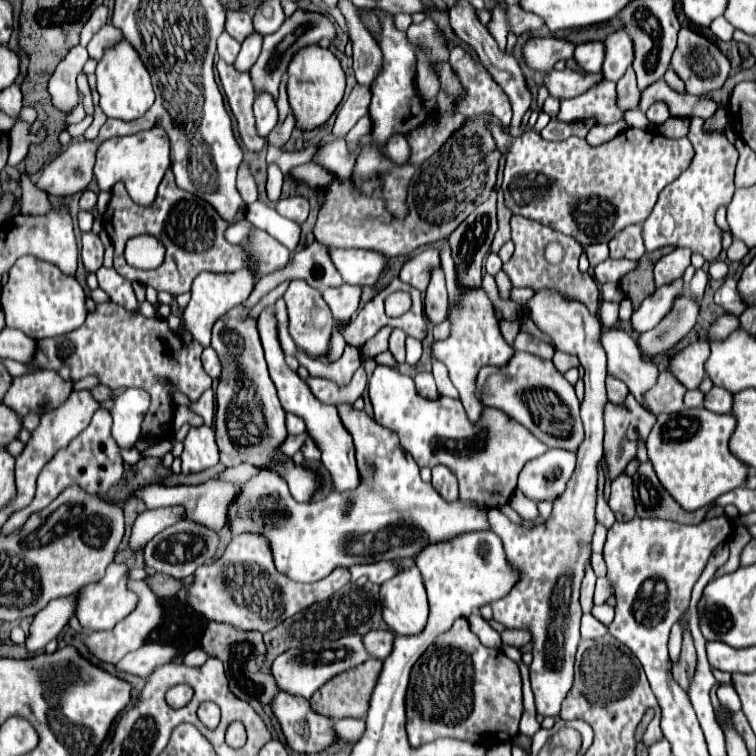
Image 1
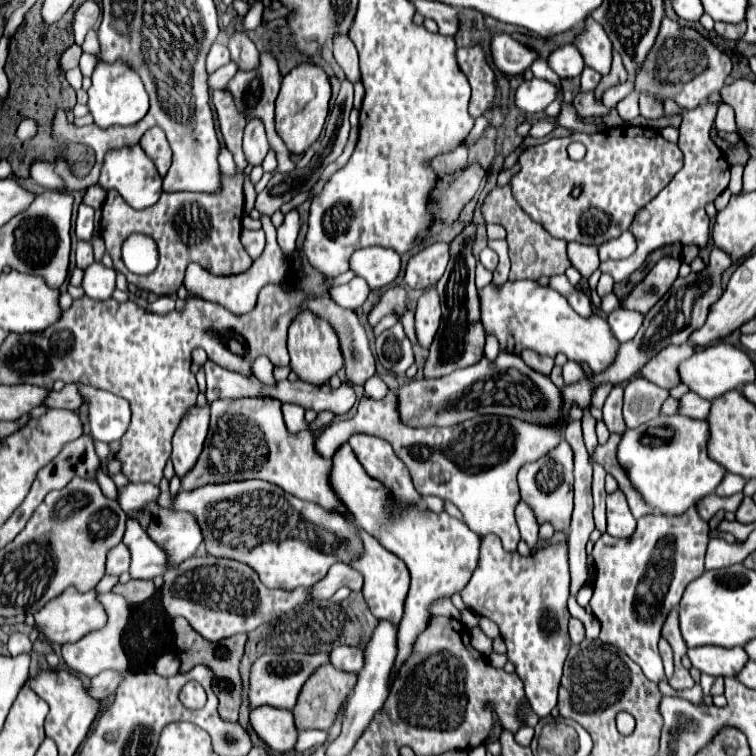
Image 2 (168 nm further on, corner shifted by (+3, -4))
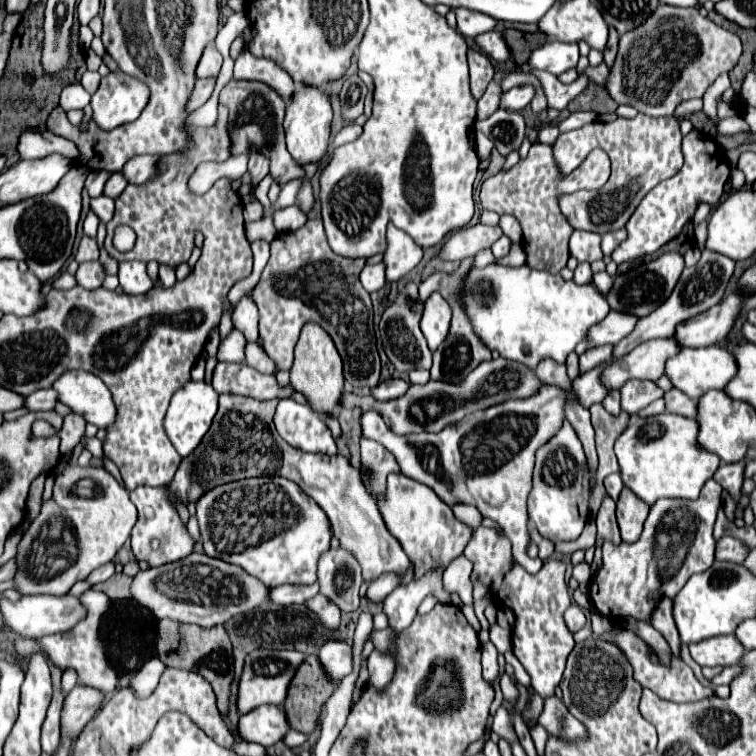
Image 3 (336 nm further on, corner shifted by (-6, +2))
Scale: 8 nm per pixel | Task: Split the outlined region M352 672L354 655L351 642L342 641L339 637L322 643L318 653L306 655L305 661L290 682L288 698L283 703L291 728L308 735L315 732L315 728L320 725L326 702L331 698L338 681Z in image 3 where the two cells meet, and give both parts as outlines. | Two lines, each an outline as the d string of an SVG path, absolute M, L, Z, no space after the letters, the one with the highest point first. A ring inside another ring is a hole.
M339 637L322 643L318 651L318 658L333 682L338 683L345 676L354 672L354 655L351 642L342 641Z
M318 653L306 655L305 661L290 682L288 698L283 703L291 728L308 735L315 732L315 728L320 725L326 702L331 698L337 685L338 683L333 682L327 675L324 665L321 665Z

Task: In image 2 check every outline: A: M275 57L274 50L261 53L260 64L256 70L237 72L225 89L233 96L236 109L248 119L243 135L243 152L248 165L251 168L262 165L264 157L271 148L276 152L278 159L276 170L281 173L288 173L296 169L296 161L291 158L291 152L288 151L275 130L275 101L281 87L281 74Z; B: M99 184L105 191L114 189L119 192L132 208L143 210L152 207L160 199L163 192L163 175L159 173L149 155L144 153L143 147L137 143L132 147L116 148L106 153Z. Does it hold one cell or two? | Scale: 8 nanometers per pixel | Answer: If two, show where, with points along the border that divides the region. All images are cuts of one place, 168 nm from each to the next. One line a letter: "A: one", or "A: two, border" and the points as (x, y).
A: two, border (248, 121), (252, 118), (257, 118), (261, 122), (269, 147)
B: one

